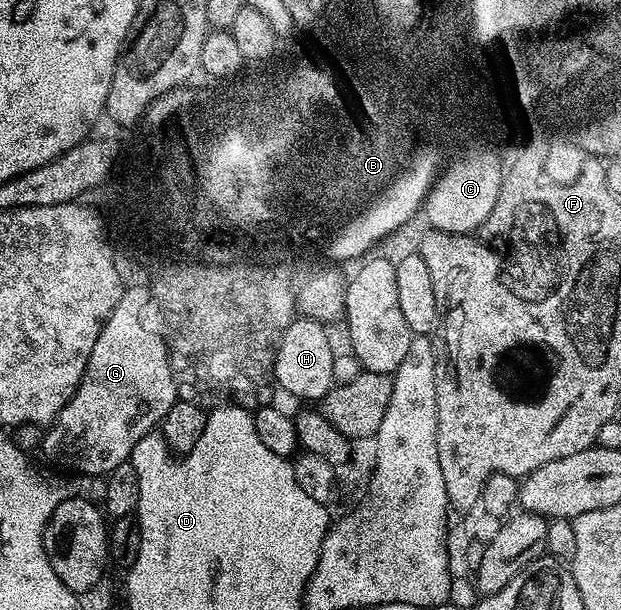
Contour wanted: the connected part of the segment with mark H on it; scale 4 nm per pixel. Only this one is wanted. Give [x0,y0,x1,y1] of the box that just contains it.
[273,318,334,402]

